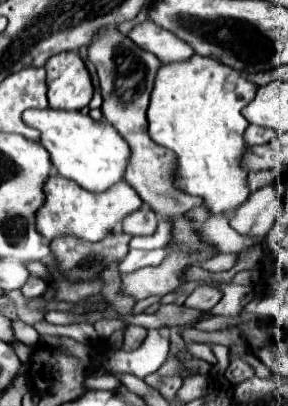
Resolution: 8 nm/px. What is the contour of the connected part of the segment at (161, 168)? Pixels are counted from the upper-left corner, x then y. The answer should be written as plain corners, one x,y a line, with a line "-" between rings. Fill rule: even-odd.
105,28
89,44
89,60
95,64
99,76
103,96
101,112
131,148
125,182
135,188
141,200
163,220
175,220
177,216
201,206
197,196
185,196
185,192
177,192
177,188
173,188
173,164
177,164
177,156
155,144
147,132
147,104
153,90
153,78
161,66
159,58
135,46
117,28

